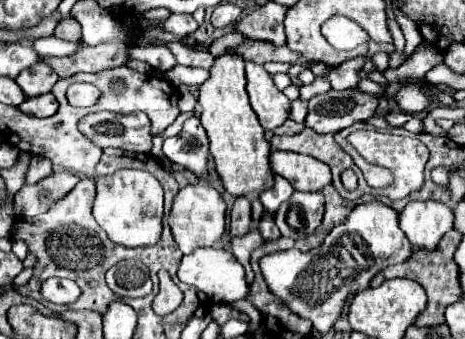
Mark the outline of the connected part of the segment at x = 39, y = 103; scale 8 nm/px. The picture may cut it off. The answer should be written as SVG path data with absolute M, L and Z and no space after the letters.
M49 92L49 94L43 94L43 96L35 96L35 98L25 98L25 102L19 106L21 112L25 114L31 114L31 116L53 116L57 112L57 100L55 96Z

